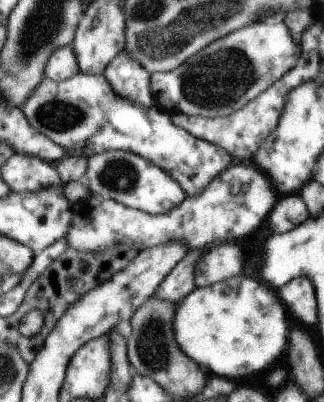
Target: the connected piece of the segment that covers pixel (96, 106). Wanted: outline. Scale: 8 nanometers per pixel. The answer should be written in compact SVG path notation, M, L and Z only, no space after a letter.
M81 73L63 81L44 78L21 107L32 128L66 149L66 157L90 157L109 150L140 155L166 171L188 197L202 193L210 181L234 163L228 151L174 126L158 107L145 109L118 95L104 75Z

